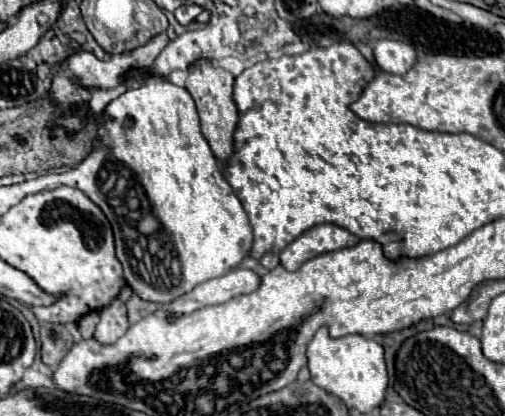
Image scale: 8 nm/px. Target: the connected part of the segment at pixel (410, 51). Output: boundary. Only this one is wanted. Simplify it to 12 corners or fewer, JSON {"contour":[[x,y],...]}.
{"contour":[[395,39],[373,43],[381,71],[403,75],[417,53]]}

